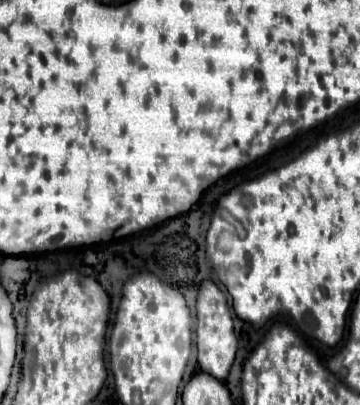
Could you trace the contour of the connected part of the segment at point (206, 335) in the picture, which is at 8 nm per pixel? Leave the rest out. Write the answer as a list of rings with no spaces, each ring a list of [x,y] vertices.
[[[203,282],[197,298],[197,352],[199,352],[199,368],[213,378],[225,382],[231,370],[231,364],[237,354],[237,336],[233,325],[233,318],[227,306],[225,294],[211,282]]]

